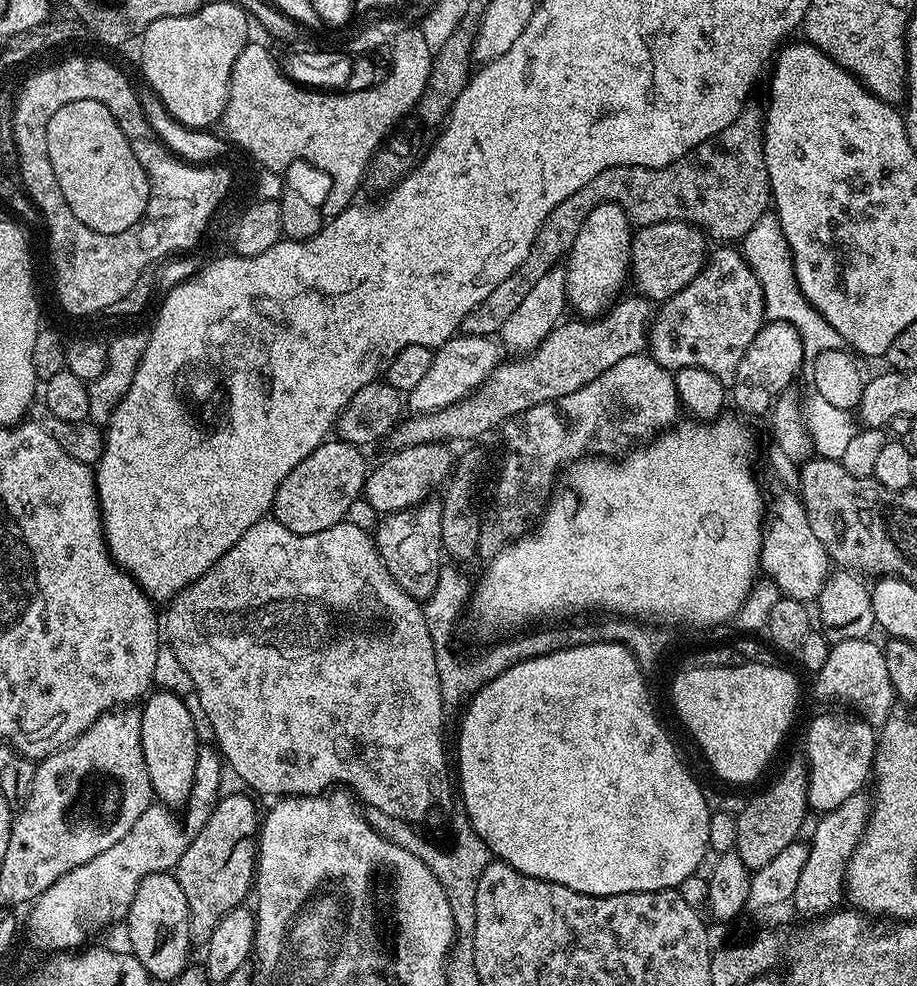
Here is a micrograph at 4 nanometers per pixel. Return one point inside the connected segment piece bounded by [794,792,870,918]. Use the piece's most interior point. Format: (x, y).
(822, 884)

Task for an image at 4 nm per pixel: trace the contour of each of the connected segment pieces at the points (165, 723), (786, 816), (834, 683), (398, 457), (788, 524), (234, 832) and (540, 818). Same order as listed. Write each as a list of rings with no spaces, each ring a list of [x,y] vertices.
[[[163,690],[153,691],[143,701],[140,713],[142,714],[142,754],[146,758],[146,770],[150,774],[153,797],[165,806],[183,805],[192,789],[196,755],[201,750],[193,719],[190,718],[190,713],[184,705],[184,697]]]
[[[803,759],[792,760],[780,772],[780,777],[765,792],[752,796],[741,813],[734,816],[736,844],[734,850],[749,870],[770,864],[786,846],[798,840],[804,819],[810,816],[808,806],[808,766]]]
[[[847,639],[833,645],[825,665],[816,673],[814,680],[814,690],[820,699],[850,709],[872,727],[883,727],[893,715],[896,699],[890,685],[883,647],[878,642],[874,643],[873,639]]]
[[[447,443],[419,444],[418,446],[389,451],[389,456],[377,468],[375,465],[364,480],[363,499],[368,500],[377,514],[401,512],[407,508],[414,508],[418,504],[423,504],[425,500],[433,495],[432,488],[438,486],[440,488],[453,474],[454,461],[452,462],[452,452],[448,448],[451,447]]]
[[[780,490],[780,493],[770,500],[764,545],[760,547],[759,571],[775,583],[787,599],[805,602],[815,601],[830,575],[828,552],[822,542],[818,542],[814,530],[810,530],[810,518],[806,518],[804,501],[795,491]]]
[[[244,792],[221,795],[212,805],[206,826],[198,830],[176,863],[174,875],[178,886],[182,886],[182,894],[186,894],[193,945],[207,945],[214,926],[218,926],[230,910],[241,907],[253,891],[258,851],[258,812],[256,816],[256,804],[251,798]]]
[[[619,642],[583,644],[566,650],[558,650],[554,654],[546,654],[542,658],[530,658],[526,662],[518,662],[518,666],[510,666],[510,670],[502,670],[502,674],[498,674],[498,678],[486,682],[486,686],[482,686],[478,692],[472,695],[472,699],[468,701],[463,709],[463,712],[465,712],[464,717],[460,720],[460,737],[456,740],[456,756],[460,759],[458,800],[460,796],[461,802],[464,803],[463,815],[472,823],[472,828],[478,834],[478,838],[482,838],[482,842],[486,842],[489,853],[495,859],[503,860],[505,864],[509,864],[514,870],[518,870],[530,878],[538,878],[546,882],[558,882],[562,886],[570,886],[570,890],[578,890],[582,894],[590,894],[591,896],[613,896],[614,894],[630,894],[631,892],[657,892],[663,888],[679,889],[680,883],[686,878],[697,875],[701,871],[700,863],[703,862],[704,855],[708,852],[708,835],[712,832],[712,821],[714,821],[706,806],[705,789],[696,785],[695,778],[688,773],[687,766],[680,761],[680,756],[676,753],[676,748],[672,745],[672,740],[668,737],[667,730],[660,725],[660,720],[656,717],[655,710],[652,709],[652,700],[648,697],[648,688],[644,685],[644,676],[640,671],[642,671],[640,661],[632,655],[626,644]]]

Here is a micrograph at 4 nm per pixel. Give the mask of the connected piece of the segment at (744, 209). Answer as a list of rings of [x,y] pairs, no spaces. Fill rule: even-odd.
[[[746,106],[711,140],[702,142],[692,152],[670,162],[661,168],[627,168],[614,166],[594,174],[582,190],[574,190],[566,202],[558,202],[554,210],[542,222],[530,254],[510,274],[510,278],[498,282],[494,290],[470,314],[466,314],[462,325],[465,336],[495,337],[500,327],[518,310],[526,294],[542,279],[542,274],[557,267],[572,249],[574,238],[584,219],[594,206],[617,204],[633,225],[643,226],[680,220],[682,223],[697,225],[716,242],[740,242],[744,235],[762,218],[770,208],[772,187],[764,161],[764,113],[758,107]],[[735,240],[735,241],[732,241]]]

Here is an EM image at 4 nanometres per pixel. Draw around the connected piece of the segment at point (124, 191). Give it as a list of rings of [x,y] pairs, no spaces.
[[[93,100],[66,102],[66,106],[62,106],[62,110],[54,113],[54,118],[50,118],[50,122],[46,126],[46,154],[50,154],[50,166],[54,170],[54,178],[58,178],[58,186],[62,186],[62,198],[66,198],[66,206],[70,206],[70,210],[74,210],[74,218],[78,222],[90,226],[90,230],[98,230],[98,234],[122,234],[122,230],[130,230],[130,226],[134,226],[144,217],[144,211],[150,198],[148,172],[144,168],[144,163],[140,161],[140,157],[134,154],[132,146],[133,141],[129,140],[128,135],[122,130],[122,126],[118,126],[114,114],[110,114],[110,110],[106,110],[106,106],[102,106],[102,102]]]

